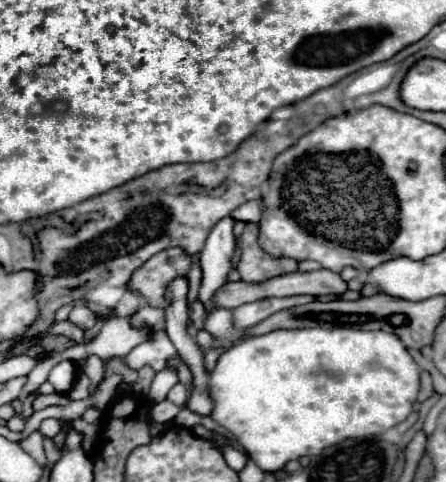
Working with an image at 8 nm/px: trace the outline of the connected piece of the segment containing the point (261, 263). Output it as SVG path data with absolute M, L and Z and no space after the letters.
M247 223L241 235L241 259L237 269L243 281L265 281L277 275L287 275L297 271L297 261L289 257L271 257L265 253L259 243L259 227L255 223Z

